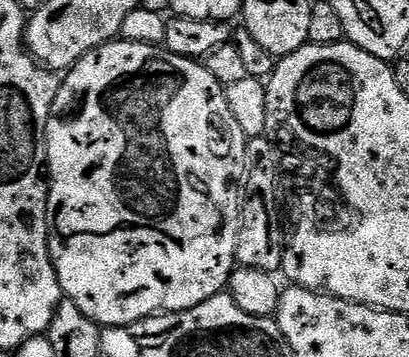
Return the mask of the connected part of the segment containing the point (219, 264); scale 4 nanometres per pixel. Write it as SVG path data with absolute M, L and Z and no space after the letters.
M125 40L105 42L103 46L98 46L92 52L85 54L71 70L65 71L64 77L61 79L58 91L56 92L56 100L52 104L52 112L50 113L48 128L46 129L46 164L48 167L48 185L50 188L50 195L48 196L50 255L52 256L52 264L58 273L60 288L62 289L63 295L65 295L69 301L74 302L76 308L80 308L80 312L84 312L84 316L88 316L92 321L98 323L99 327L109 328L111 326L131 326L140 320L151 318L153 314L164 314L172 310L196 308L196 304L204 304L204 300L208 300L212 296L223 293L223 291L229 287L230 274L236 269L234 253L238 247L238 227L242 224L244 183L248 177L246 150L248 154L248 139L244 128L240 128L240 123L236 121L236 115L232 113L232 108L228 108L226 87L218 83L216 76L212 76L212 72L208 72L208 68L201 61L185 58L184 56L176 56L171 50L166 49L165 45L153 46L152 44L136 44L135 42Z

